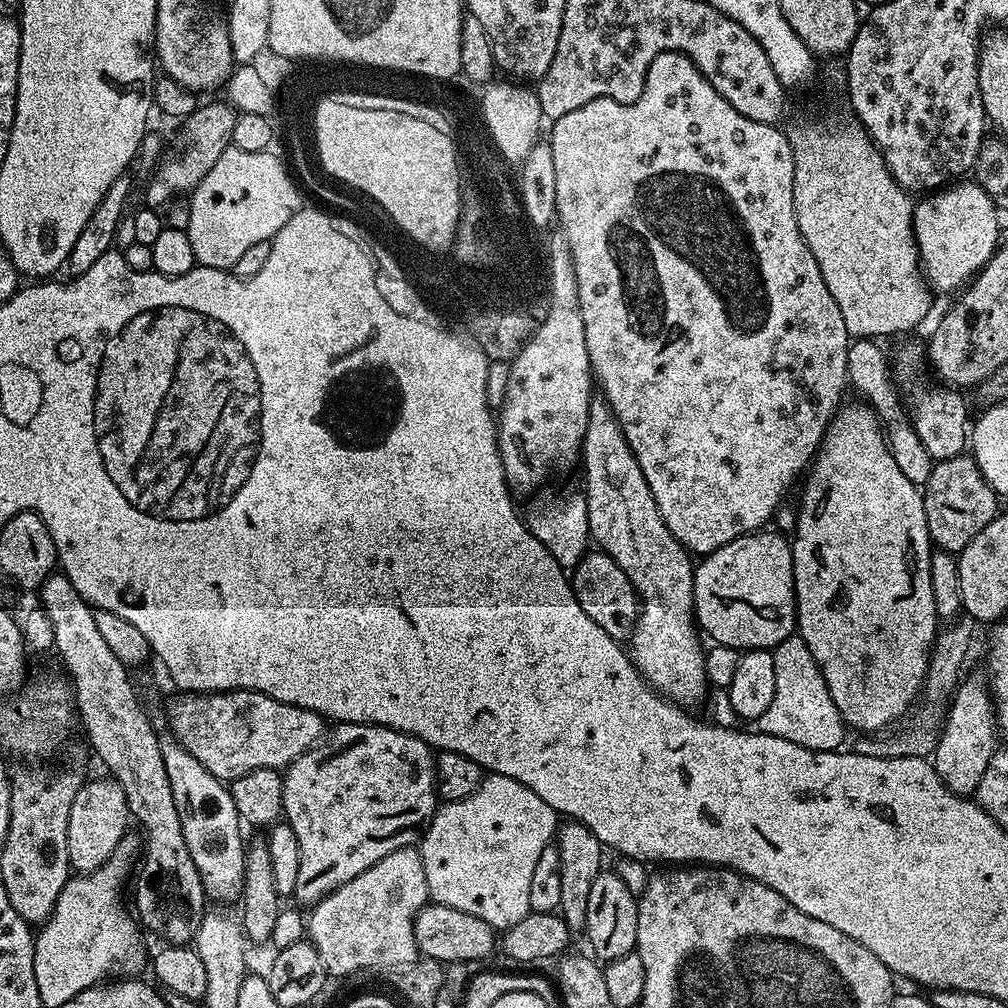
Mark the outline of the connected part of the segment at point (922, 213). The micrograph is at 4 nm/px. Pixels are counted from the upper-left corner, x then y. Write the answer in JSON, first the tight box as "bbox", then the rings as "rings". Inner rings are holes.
{"bbox":[912,182,1002,294],"rings":[[[964,182],[949,183],[923,198],[917,199],[912,209],[912,229],[916,235],[916,249],[920,255],[922,275],[929,289],[936,294],[952,294],[963,289],[984,267],[984,263],[995,254],[1002,240],[1000,237],[1001,213],[990,198],[990,194],[986,194],[986,190],[979,182],[960,183]]]}

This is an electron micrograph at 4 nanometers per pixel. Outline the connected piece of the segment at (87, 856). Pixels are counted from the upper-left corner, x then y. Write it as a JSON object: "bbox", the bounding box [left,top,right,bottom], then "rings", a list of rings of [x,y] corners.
{"bbox":[66,780,130,873],"rings":[[[92,780],[81,783],[70,806],[70,826],[66,830],[66,846],[70,846],[70,862],[77,873],[98,870],[114,854],[130,828],[130,813],[126,794],[116,780]]]}

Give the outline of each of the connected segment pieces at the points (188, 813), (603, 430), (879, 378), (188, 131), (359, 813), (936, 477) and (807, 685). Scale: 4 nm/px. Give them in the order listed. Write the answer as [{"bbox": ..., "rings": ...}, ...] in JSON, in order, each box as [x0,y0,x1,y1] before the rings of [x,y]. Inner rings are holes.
[{"bbox":[159,730,246,900],"rings":[[[164,730],[159,733],[160,749],[162,750],[162,763],[166,766],[166,778],[170,778],[170,794],[174,794],[174,806],[178,810],[178,822],[182,822],[182,836],[186,838],[186,848],[190,850],[190,856],[194,858],[194,866],[198,866],[198,874],[202,878],[205,897],[212,900],[241,899],[244,891],[244,854],[246,851],[246,839],[240,833],[242,821],[238,810],[234,806],[234,798],[229,785],[225,781],[214,778],[186,746],[182,746],[174,739],[171,732]]]},{"bbox":[582,394,710,710],"rings":[[[600,394],[593,395],[588,401],[588,421],[582,449],[582,464],[583,460],[582,495],[586,502],[586,514],[589,516],[590,537],[596,538],[600,532],[599,551],[606,552],[608,557],[620,567],[622,574],[630,578],[637,596],[640,597],[640,617],[637,618],[636,629],[630,637],[632,662],[646,683],[655,688],[664,699],[679,704],[685,710],[695,709],[695,704],[702,703],[704,695],[710,692],[710,685],[704,669],[706,648],[705,645],[700,645],[702,636],[697,628],[696,603],[692,593],[694,560],[688,549],[680,545],[674,538],[674,534],[670,534],[658,510],[658,502],[654,502],[654,494],[650,494],[646,474],[642,474],[642,466],[638,466],[638,458],[630,450],[614,410]]]},{"bbox":[846,338,922,462],"rings":[[[856,338],[851,341],[848,345],[848,357],[846,358],[846,370],[848,371],[848,383],[850,385],[851,391],[861,392],[863,399],[867,401],[867,403],[870,405],[873,412],[876,413],[877,416],[880,417],[880,423],[886,433],[886,439],[888,441],[888,447],[892,450],[892,457],[894,458],[894,462],[897,462],[897,460],[900,460],[900,452],[908,452],[908,440],[912,440],[912,448],[920,448],[922,447],[922,442],[918,438],[918,434],[915,430],[912,428],[912,422],[909,416],[909,413],[906,411],[905,405],[902,403],[902,396],[901,393],[898,391],[898,385],[894,379],[894,372],[893,369],[890,367],[890,360],[888,364],[888,356],[886,353],[883,352],[882,349],[879,348],[877,341],[872,338]]]},{"bbox":[143,100,238,210],"rings":[[[212,100],[209,104],[201,103],[192,114],[182,120],[176,145],[161,158],[156,173],[148,180],[148,189],[144,192],[143,200],[147,207],[160,210],[163,209],[163,204],[168,204],[179,196],[187,197],[202,182],[202,178],[210,174],[214,162],[218,162],[218,158],[222,158],[222,154],[229,148],[238,112],[232,104],[220,100]]]},{"bbox":[279,723,438,906],"rings":[[[337,723],[333,728],[323,742],[283,769],[284,785],[279,789],[284,802],[283,819],[294,830],[302,850],[294,896],[307,906],[315,906],[338,886],[358,878],[386,854],[419,845],[438,807],[436,756],[426,742],[377,724]]]},{"bbox":[922,454,998,554],"rings":[[[968,454],[933,463],[932,473],[922,484],[928,539],[941,552],[959,554],[998,515],[997,492],[992,489],[976,461]]]},{"bbox":[758,634,846,752],"rings":[[[798,634],[787,636],[781,644],[771,649],[774,662],[774,698],[770,707],[758,721],[759,731],[770,734],[774,738],[786,738],[786,742],[794,742],[798,746],[806,746],[806,750],[815,752],[835,752],[841,747],[846,733],[844,719],[840,717],[838,706],[834,706],[834,698],[830,698],[830,686],[826,686],[826,678],[814,662],[814,654],[810,654],[810,646]]]}]

